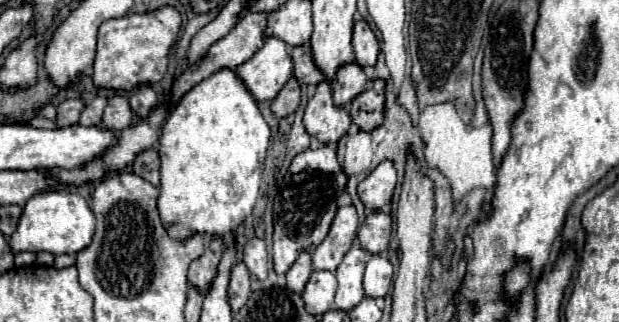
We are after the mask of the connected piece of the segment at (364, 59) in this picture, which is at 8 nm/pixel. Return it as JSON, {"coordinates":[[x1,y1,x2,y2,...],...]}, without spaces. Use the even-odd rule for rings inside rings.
{"coordinates":[[357,20,353,28,353,50,355,60,361,66,375,66,377,54,379,54,379,42,371,30,371,26,365,20]]}

